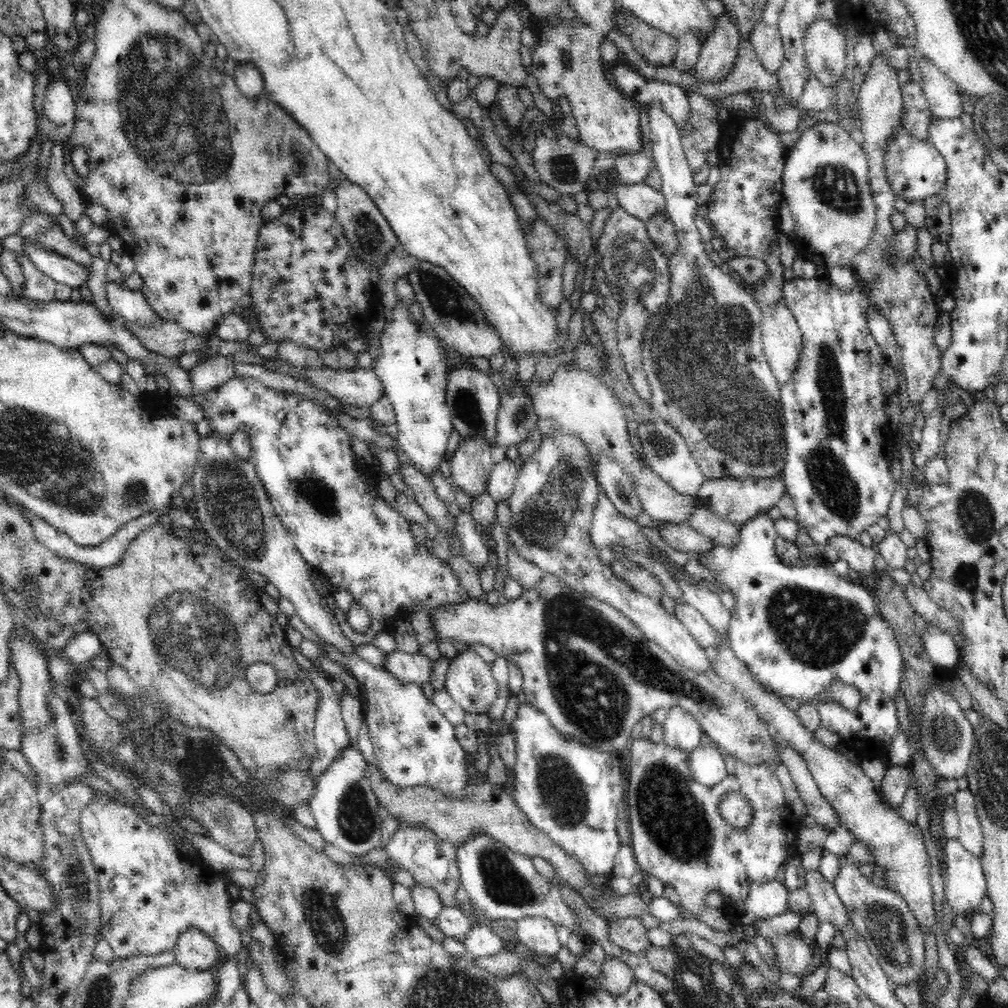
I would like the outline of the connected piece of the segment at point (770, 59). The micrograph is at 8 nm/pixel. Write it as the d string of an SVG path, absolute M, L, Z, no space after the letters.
M757 22L750 33L749 42L767 71L774 73L785 60L781 33L777 26Z

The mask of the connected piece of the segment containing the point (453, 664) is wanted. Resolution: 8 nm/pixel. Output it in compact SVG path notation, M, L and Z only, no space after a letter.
M470 648L450 659L445 689L468 714L487 714L498 696L491 665Z

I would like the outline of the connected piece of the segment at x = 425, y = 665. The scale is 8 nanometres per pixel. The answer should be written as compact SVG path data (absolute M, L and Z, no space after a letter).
M396 650L384 657L384 664L381 668L388 671L392 676L404 684L414 683L430 684L432 678L433 661L422 653L410 654Z

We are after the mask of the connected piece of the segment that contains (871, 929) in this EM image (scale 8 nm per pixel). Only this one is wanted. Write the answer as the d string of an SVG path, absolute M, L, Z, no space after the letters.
M853 837L848 852L840 857L840 871L833 881L837 895L890 983L894 986L918 983L918 976L925 967L924 931L920 929L920 922L902 895L869 881L860 871L860 864L872 866L874 857L864 841Z

